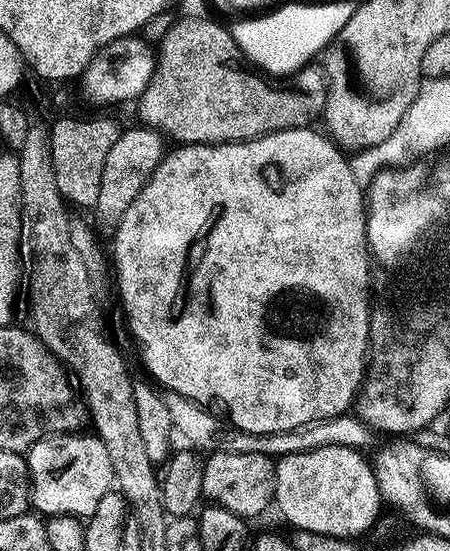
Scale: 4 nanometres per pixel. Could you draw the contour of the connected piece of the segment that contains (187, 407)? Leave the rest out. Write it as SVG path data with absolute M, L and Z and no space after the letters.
M168 393L165 400L172 429L178 435L180 433L188 441L186 442L188 445L206 453L215 453L219 450L225 452L257 452L261 455L280 458L285 455L315 451L317 448L325 448L326 446L344 446L350 450L363 452L366 451L366 446L374 438L377 438L376 431L364 424L358 416L351 412L336 418L326 418L325 420L311 421L309 424L301 424L300 427L290 429L289 432L260 435L241 432L235 426L229 425L224 419L179 394Z

